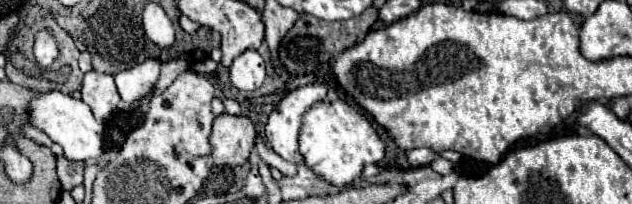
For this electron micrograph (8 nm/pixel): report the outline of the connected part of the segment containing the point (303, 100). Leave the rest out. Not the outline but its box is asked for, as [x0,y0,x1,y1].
[265,83,329,163]

